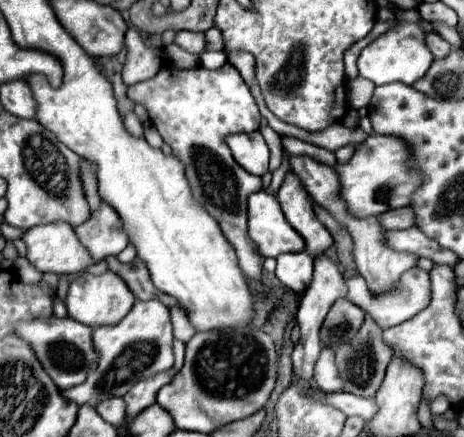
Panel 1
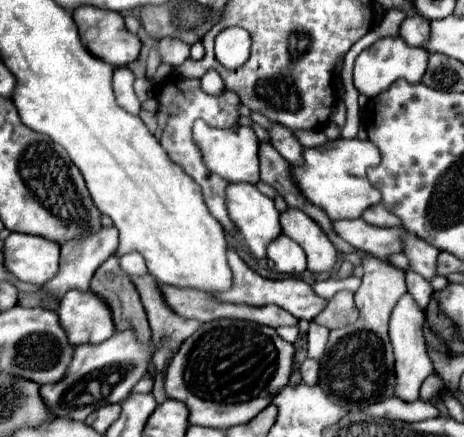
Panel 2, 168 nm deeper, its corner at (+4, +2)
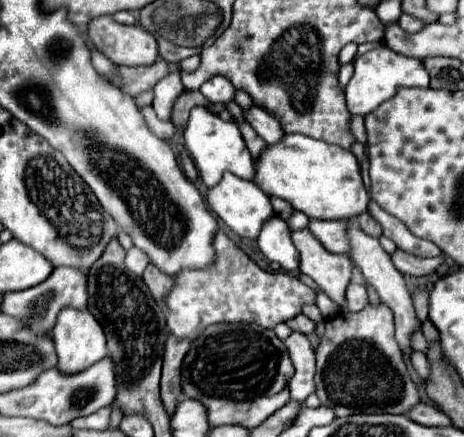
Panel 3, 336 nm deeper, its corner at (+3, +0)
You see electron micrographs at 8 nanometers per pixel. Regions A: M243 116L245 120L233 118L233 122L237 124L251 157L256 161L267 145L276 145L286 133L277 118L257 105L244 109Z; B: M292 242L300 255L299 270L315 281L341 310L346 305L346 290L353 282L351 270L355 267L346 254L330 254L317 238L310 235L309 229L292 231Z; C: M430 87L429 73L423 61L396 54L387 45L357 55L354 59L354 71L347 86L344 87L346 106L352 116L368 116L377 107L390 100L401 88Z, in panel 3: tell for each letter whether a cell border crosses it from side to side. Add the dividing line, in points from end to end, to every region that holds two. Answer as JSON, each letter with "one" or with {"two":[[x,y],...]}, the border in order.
{"A":{"two":[[245,119],[254,131],[268,144]]},"B":"one","C":"one"}

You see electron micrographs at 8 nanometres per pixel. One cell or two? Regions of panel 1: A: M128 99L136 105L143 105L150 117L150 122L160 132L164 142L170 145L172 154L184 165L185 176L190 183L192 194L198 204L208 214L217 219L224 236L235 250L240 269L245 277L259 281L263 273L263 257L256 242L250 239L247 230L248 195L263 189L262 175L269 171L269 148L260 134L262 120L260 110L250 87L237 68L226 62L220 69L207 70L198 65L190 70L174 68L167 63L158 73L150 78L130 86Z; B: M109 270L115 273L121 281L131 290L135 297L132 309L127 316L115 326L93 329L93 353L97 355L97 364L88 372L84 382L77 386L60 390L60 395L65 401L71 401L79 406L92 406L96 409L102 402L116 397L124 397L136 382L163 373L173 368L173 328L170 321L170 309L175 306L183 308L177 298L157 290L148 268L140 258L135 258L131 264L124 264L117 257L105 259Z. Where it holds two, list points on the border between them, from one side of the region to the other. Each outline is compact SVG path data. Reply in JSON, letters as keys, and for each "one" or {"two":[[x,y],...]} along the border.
{"A":{"two":[[258,130],[231,133],[223,141],[229,149],[231,157],[243,169],[260,177]]},"B":{"two":[[136,300],[155,298],[169,309]]}}

